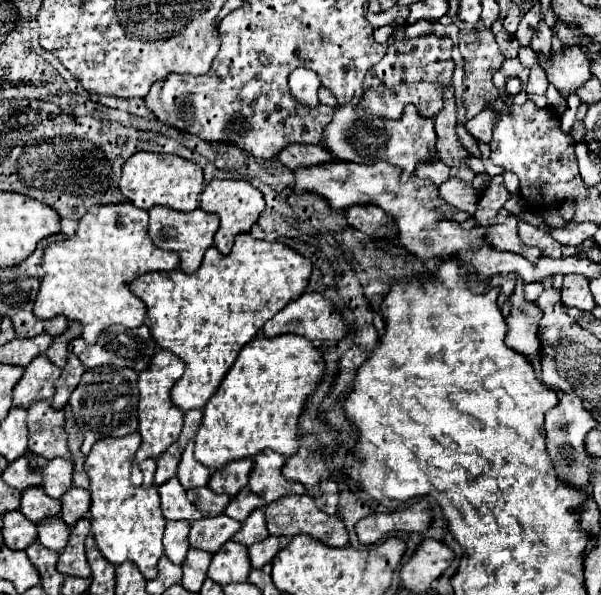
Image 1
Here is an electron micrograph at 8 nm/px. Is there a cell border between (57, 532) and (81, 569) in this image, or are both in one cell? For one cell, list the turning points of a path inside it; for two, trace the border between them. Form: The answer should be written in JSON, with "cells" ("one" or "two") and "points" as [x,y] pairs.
{"cells":"two","points":[[59,554],[66,548],[71,526]]}

